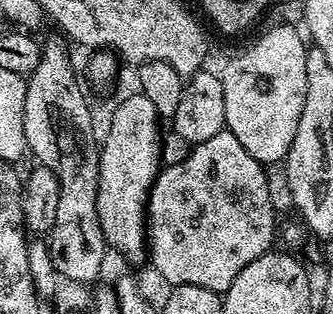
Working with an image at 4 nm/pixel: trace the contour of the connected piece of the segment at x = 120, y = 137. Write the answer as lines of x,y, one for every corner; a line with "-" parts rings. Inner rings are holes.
133,91
113,111
107,133
102,138
99,152
99,181
97,183
97,210
99,227
103,227
106,246
117,253
122,253
131,264
137,265
147,257
147,198
149,189
160,173
162,132
159,131
161,118
155,111
151,99
140,91

